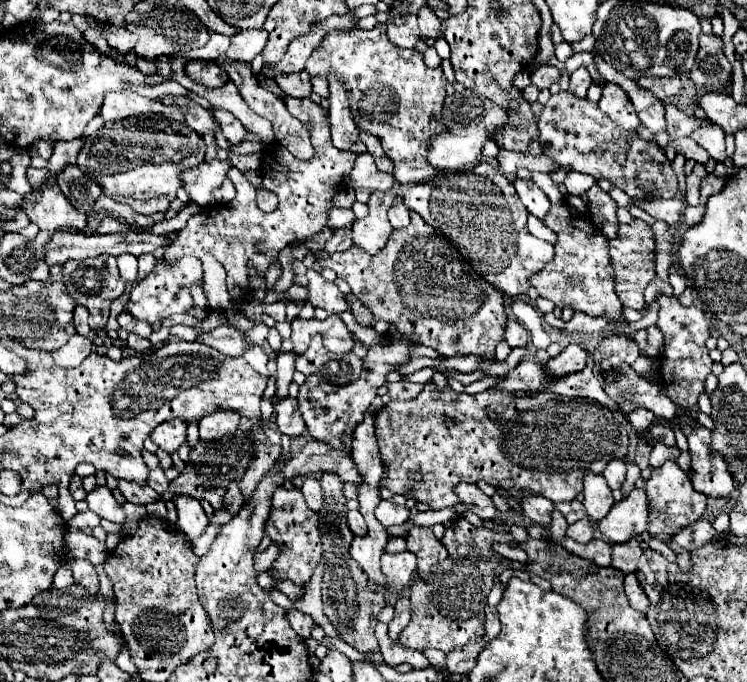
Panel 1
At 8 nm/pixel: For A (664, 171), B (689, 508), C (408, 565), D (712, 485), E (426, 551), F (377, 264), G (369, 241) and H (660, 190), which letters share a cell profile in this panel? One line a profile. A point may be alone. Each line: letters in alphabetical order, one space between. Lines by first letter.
A H
B
C
D
E
F
G

